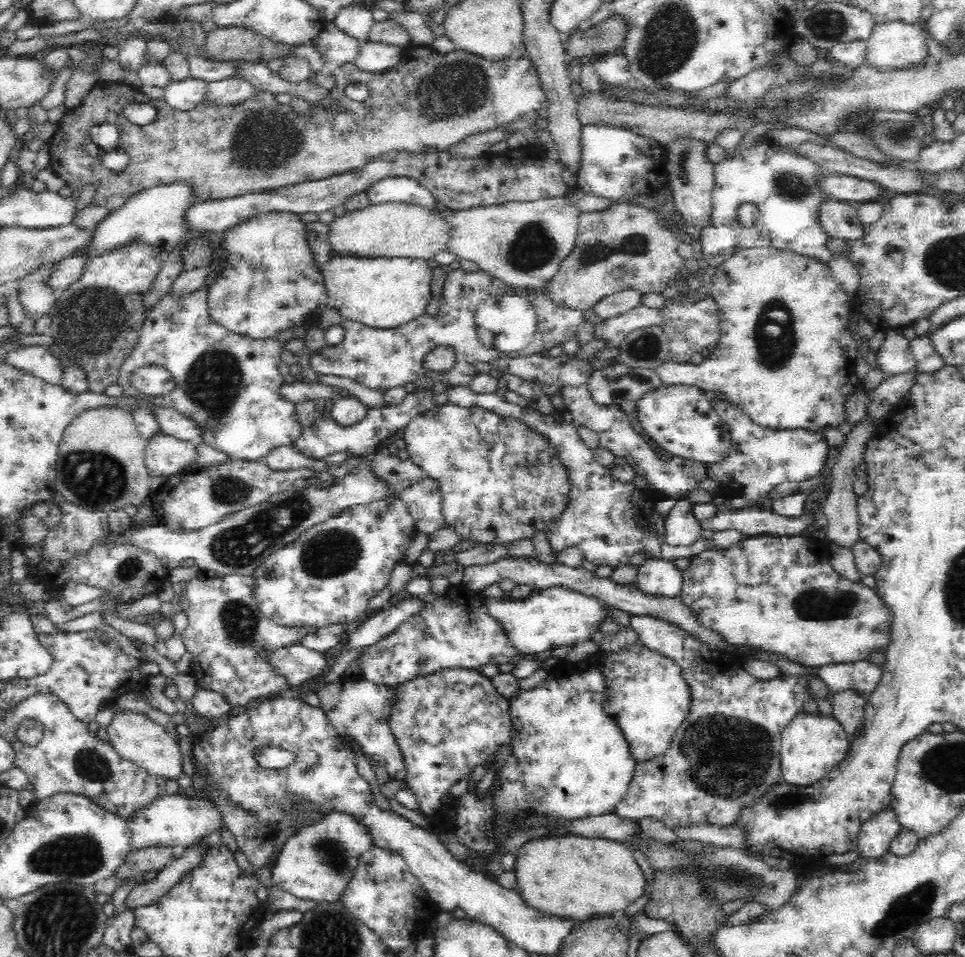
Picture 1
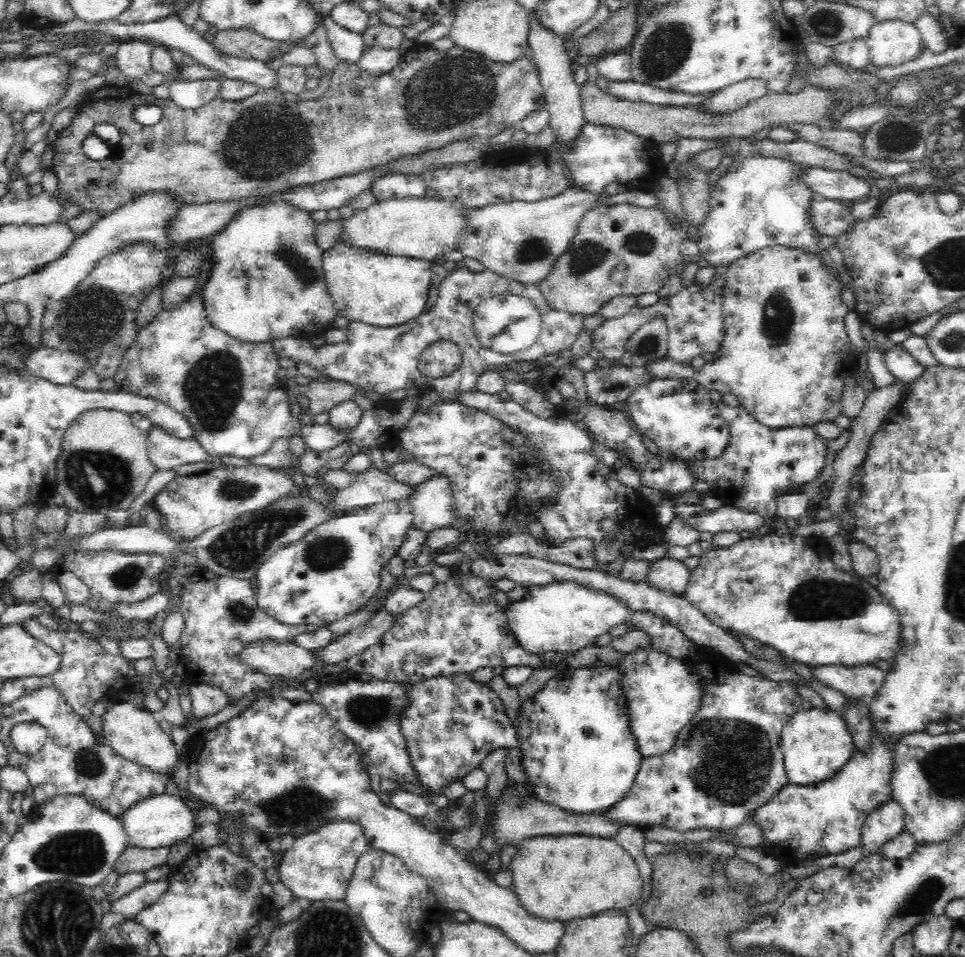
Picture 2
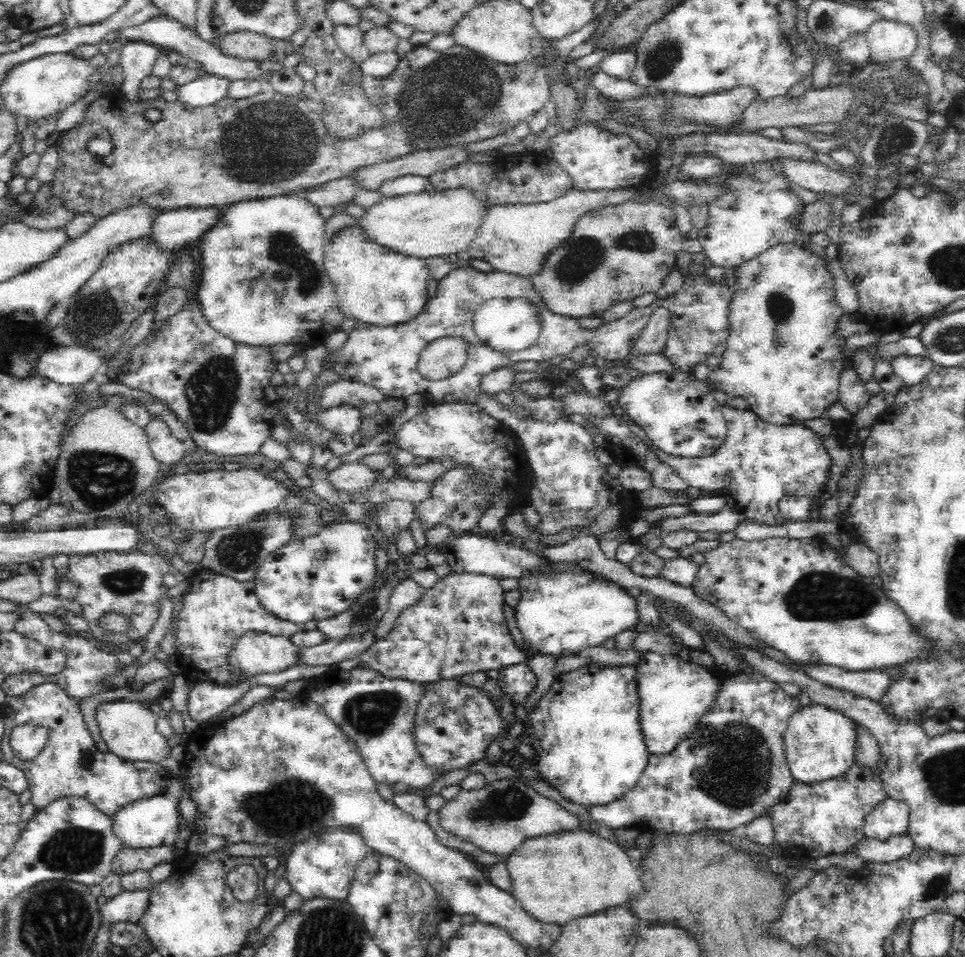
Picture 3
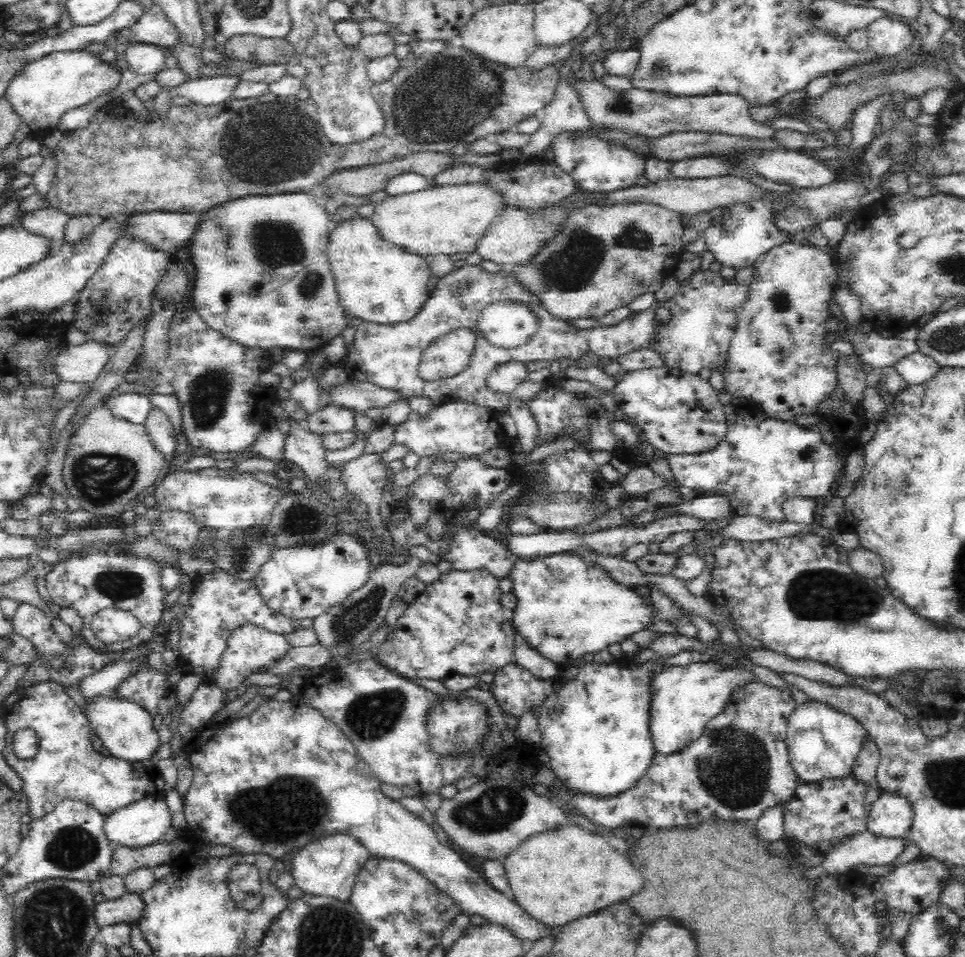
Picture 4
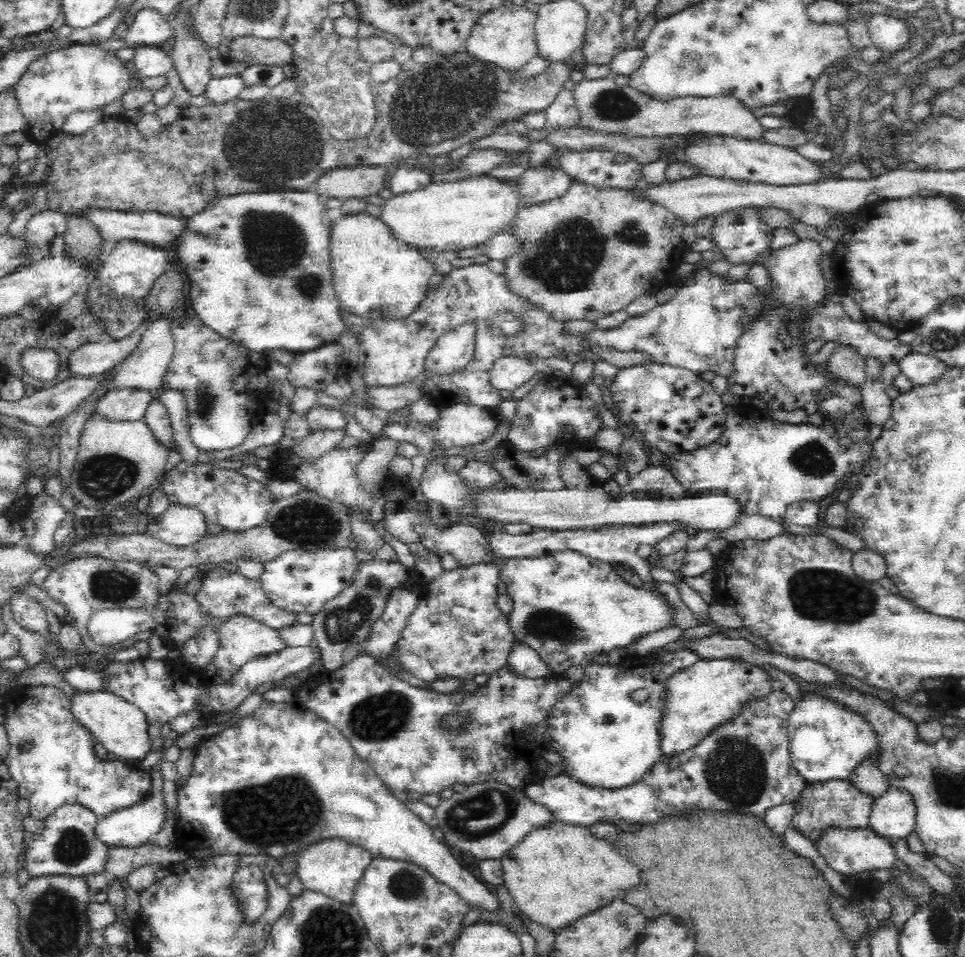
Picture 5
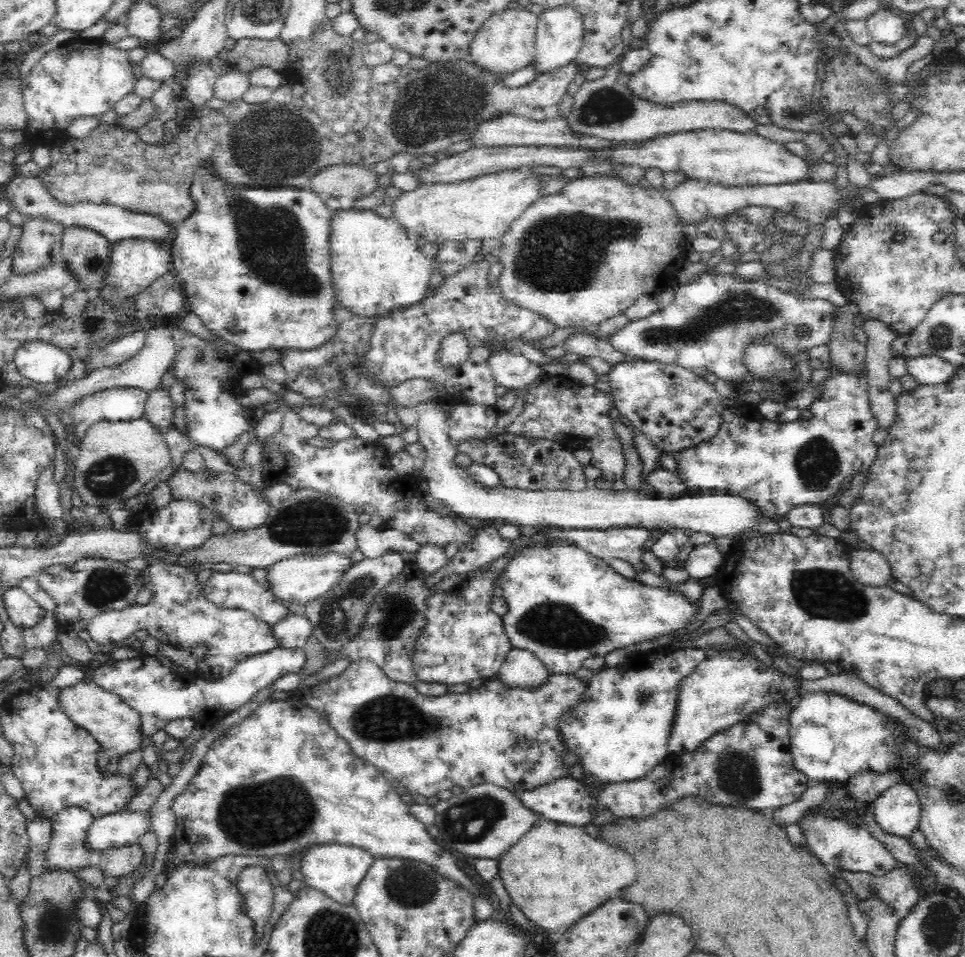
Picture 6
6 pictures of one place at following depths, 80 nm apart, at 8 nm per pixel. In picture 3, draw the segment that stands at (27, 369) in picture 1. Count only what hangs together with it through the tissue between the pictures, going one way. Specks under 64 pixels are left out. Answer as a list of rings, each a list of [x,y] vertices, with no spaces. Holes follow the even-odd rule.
[[[53,346],[39,354],[32,373],[62,386],[80,386],[92,379],[101,362],[101,358],[88,349]]]

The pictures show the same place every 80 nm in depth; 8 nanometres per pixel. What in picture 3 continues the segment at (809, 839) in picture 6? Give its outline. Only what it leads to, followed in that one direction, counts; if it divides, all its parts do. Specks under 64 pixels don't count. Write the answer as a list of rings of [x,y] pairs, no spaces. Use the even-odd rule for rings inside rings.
[[[906,834],[891,836],[883,841],[862,838],[852,850],[848,850],[847,852],[853,852],[864,861],[889,863],[908,857],[916,847],[914,839]]]

